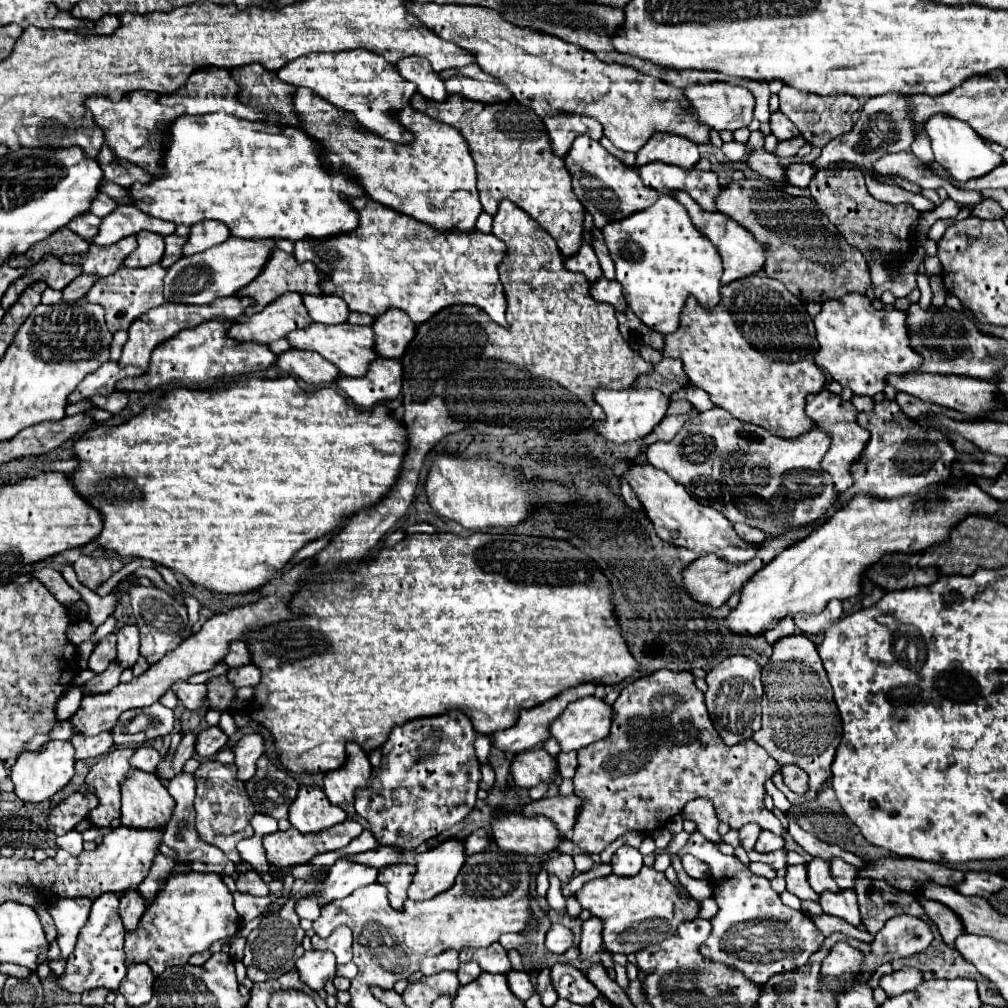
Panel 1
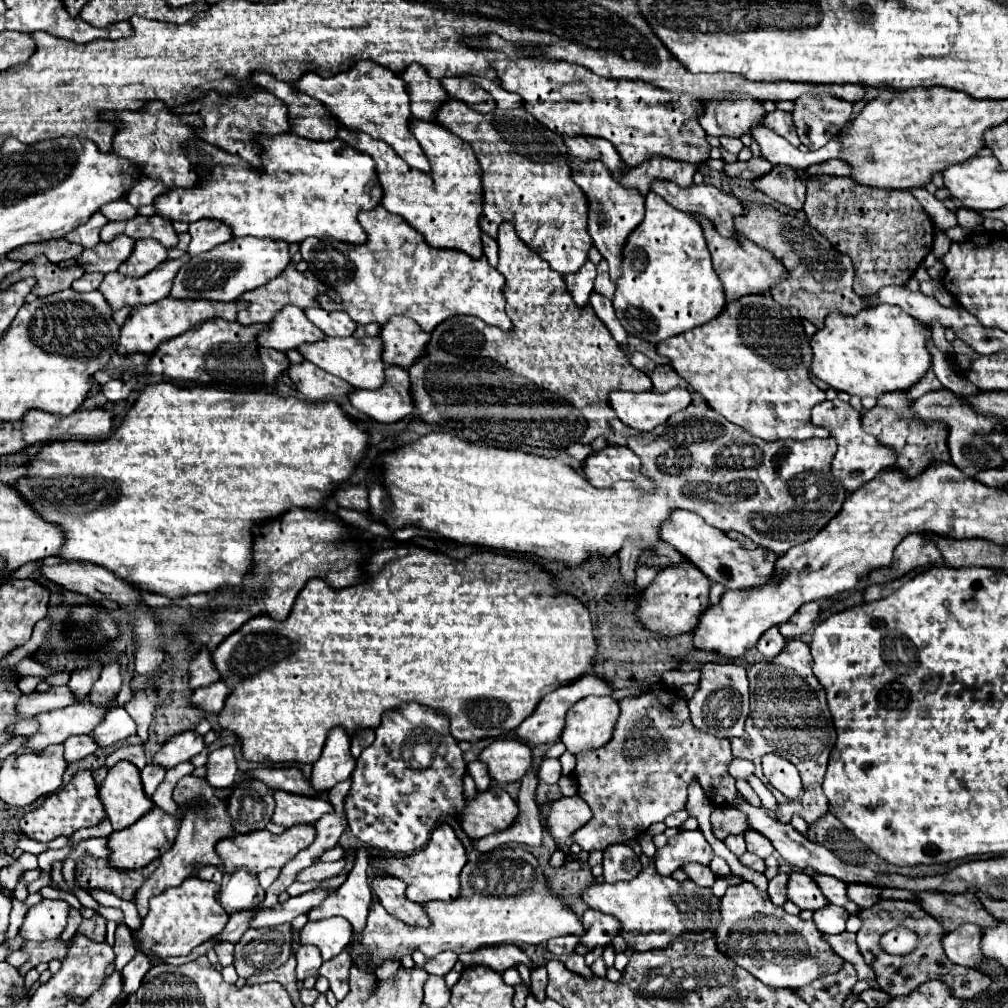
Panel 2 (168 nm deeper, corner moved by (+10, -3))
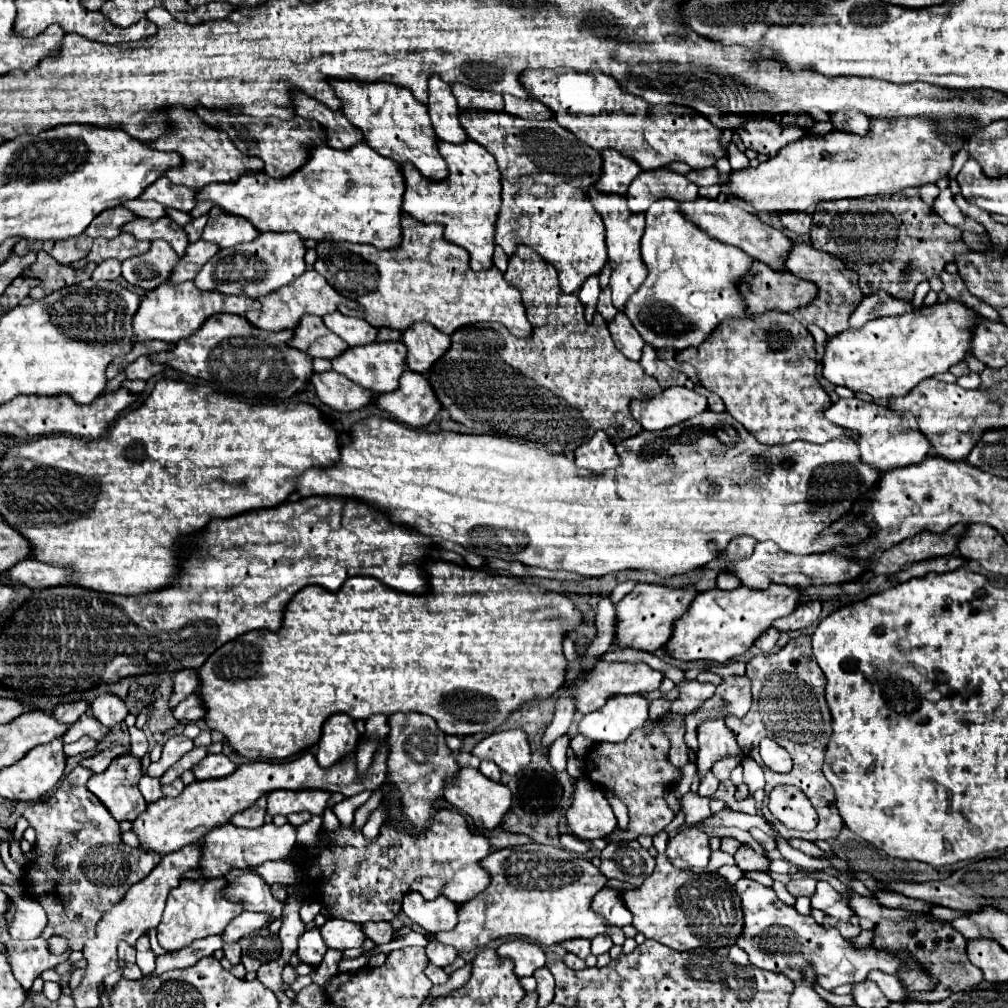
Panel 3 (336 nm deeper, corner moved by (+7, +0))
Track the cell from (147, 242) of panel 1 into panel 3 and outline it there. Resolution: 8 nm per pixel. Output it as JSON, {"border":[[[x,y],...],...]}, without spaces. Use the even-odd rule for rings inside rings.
{"border":[[[153,240],[151,248],[145,254],[123,262],[123,278],[129,284],[141,286],[143,290],[153,290],[169,278],[177,260],[179,256],[167,242]]]}

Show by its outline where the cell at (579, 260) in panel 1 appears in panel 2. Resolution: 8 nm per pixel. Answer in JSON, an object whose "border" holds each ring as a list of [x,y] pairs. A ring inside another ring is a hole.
{"border":[[[586,261],[586,265],[580,269],[580,273],[568,275],[564,279],[566,279],[568,289],[572,291],[574,303],[578,303],[582,307],[588,305],[590,293],[594,289],[594,279],[596,279],[596,267],[594,267],[594,263],[592,261]]]}

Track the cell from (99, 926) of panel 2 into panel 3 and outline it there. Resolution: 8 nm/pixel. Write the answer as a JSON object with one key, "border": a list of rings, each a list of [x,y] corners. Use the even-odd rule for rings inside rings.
{"border":[[[113,746],[83,760],[81,766],[77,766],[47,800],[27,807],[23,814],[37,832],[35,850],[39,852],[37,860],[31,862],[31,888],[25,888],[25,892],[33,898],[41,898],[49,916],[49,924],[41,938],[19,942],[9,940],[5,944],[13,974],[25,990],[31,988],[33,980],[43,970],[65,962],[69,952],[83,950],[85,942],[95,938],[95,930],[103,918],[103,912],[121,902],[121,894],[127,892],[135,882],[143,880],[161,860],[159,854],[143,854],[139,848],[121,844],[119,824],[115,818],[111,818],[101,800],[87,790],[87,780],[93,776],[93,772],[103,772],[109,768],[113,758],[127,752],[129,748],[125,746]],[[55,934],[67,938],[69,942],[69,950],[63,956],[53,956],[47,950],[47,938]]]}

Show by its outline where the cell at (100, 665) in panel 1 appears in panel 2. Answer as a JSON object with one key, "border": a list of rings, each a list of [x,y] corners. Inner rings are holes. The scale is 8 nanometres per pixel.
{"border":[[[94,659],[90,669],[82,669],[82,671],[72,673],[72,677],[70,677],[70,681],[66,683],[66,687],[68,687],[70,693],[76,697],[76,701],[84,701],[84,699],[90,695],[92,685],[94,685],[94,681],[96,681],[98,675],[100,675],[100,661]]]}

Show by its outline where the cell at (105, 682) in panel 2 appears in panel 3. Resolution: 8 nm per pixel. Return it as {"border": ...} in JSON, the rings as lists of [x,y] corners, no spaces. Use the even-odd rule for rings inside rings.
{"border":[[[101,694],[99,698],[95,698],[91,702],[91,712],[95,718],[99,718],[99,722],[103,722],[105,726],[117,726],[119,722],[125,720],[125,716],[129,714],[127,704],[123,698],[119,698],[117,694]]]}

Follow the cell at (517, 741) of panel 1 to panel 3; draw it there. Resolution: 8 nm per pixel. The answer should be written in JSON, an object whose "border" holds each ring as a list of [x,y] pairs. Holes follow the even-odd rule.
{"border":[[[597,662],[595,668],[585,672],[583,680],[571,688],[571,696],[575,700],[575,710],[581,714],[589,714],[597,710],[611,694],[639,694],[639,692],[651,692],[657,690],[663,680],[663,674],[649,668],[647,664],[609,664],[609,662]]]}

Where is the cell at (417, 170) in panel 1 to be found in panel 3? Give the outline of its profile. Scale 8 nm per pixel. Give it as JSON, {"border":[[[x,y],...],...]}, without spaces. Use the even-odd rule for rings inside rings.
{"border":[[[439,140],[439,154],[449,166],[449,176],[441,182],[427,180],[413,164],[405,162],[401,166],[405,178],[403,212],[411,214],[423,224],[445,226],[447,242],[465,248],[471,254],[473,270],[491,268],[493,246],[495,246],[495,218],[501,206],[501,176],[495,158],[477,142],[467,140],[463,144],[449,144]]]}

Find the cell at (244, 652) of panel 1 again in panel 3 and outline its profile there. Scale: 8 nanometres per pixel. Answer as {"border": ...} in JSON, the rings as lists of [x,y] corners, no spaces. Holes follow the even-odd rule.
{"border":[[[183,668],[183,672],[179,670],[175,674],[175,686],[173,686],[173,696],[171,696],[171,706],[179,704],[183,698],[187,698],[189,694],[193,694],[199,688],[199,674],[197,670],[191,668]]]}

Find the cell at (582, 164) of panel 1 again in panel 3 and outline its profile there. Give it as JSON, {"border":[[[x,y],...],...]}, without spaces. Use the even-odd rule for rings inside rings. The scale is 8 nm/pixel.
{"border":[[[593,186],[589,188],[589,196],[591,196],[595,210],[599,210],[599,214],[605,220],[605,228],[607,228],[605,242],[607,242],[607,250],[609,250],[609,262],[613,268],[609,286],[613,290],[613,304],[617,306],[617,310],[623,310],[631,292],[635,292],[643,284],[643,278],[647,276],[647,268],[643,266],[643,260],[639,254],[639,240],[645,230],[645,214],[633,214],[631,210],[627,210],[625,196],[603,194]]]}

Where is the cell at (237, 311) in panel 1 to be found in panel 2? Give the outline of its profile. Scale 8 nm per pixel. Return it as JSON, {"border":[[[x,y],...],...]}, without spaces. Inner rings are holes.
{"border":[[[164,297],[164,299],[150,303],[150,305],[138,305],[128,315],[128,319],[122,327],[118,353],[120,355],[154,353],[160,347],[160,343],[186,333],[188,329],[192,329],[194,325],[198,325],[206,319],[222,317],[228,321],[236,321],[236,313],[238,313],[238,301],[228,301],[228,303],[222,303],[222,301],[180,301],[174,297]]]}

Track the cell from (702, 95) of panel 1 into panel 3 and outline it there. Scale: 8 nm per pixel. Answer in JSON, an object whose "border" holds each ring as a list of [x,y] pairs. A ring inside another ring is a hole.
{"border":[[[753,118],[743,122],[741,126],[733,128],[733,134],[737,134],[745,148],[751,148],[759,154],[773,156],[783,146],[799,140],[805,136],[805,128],[801,126],[787,126],[781,122],[775,122],[773,118]]]}

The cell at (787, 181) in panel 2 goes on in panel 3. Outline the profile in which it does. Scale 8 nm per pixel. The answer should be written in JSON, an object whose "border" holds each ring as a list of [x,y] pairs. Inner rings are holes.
{"border":[[[781,212],[779,214],[783,226],[797,232],[797,234],[809,232],[809,226],[812,224],[811,217],[812,215],[807,212]]]}

